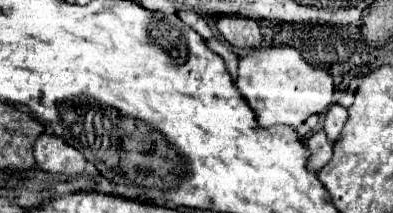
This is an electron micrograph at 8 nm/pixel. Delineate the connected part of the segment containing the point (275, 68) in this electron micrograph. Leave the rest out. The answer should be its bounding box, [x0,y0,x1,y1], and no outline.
[237,46,333,128]

